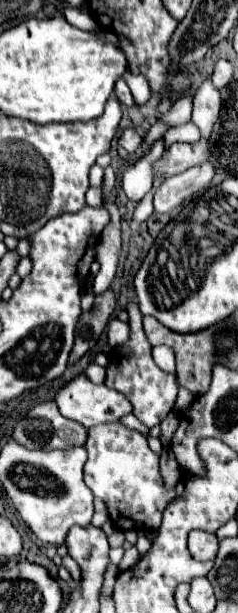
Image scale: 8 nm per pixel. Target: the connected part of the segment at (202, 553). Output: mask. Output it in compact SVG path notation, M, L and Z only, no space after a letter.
M191 531L189 533L189 553L197 561L211 561L217 555L219 541L215 535L205 531Z

